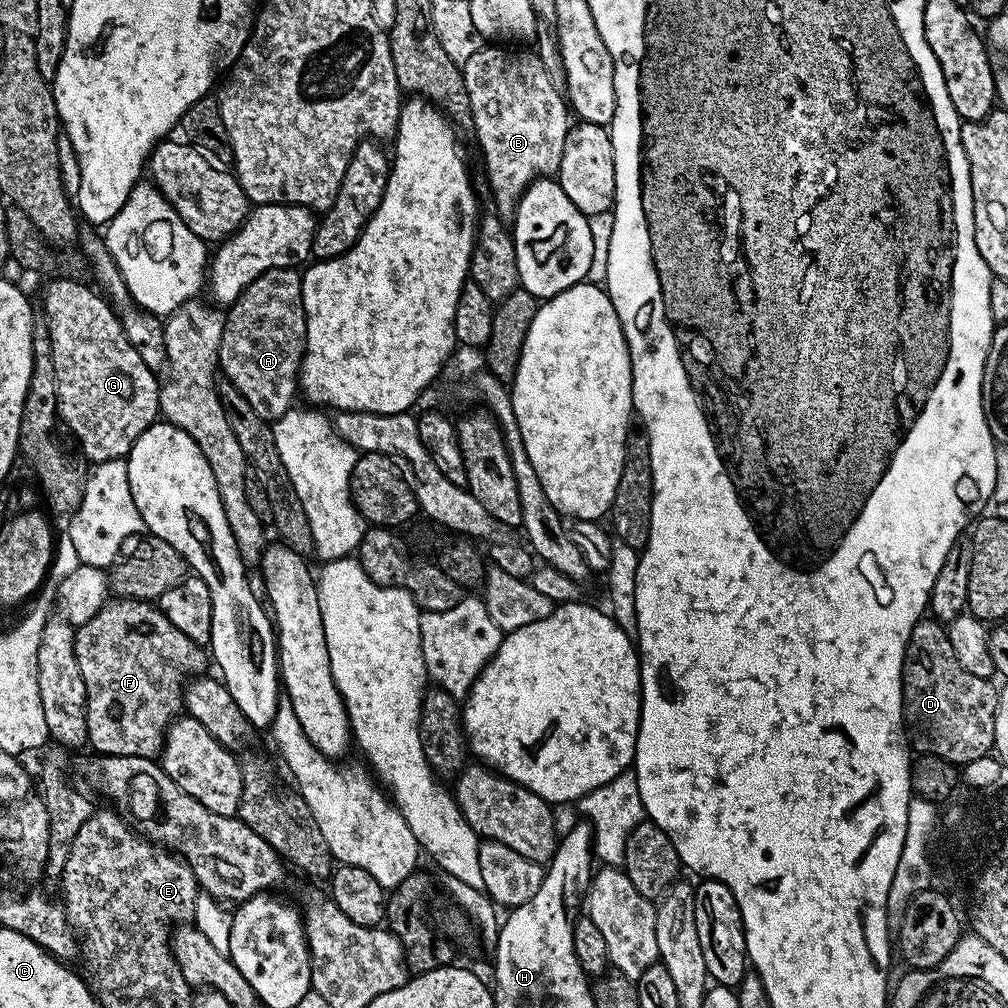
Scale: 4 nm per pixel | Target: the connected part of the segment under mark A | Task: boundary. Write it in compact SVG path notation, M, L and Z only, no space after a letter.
M275 268L254 278L254 282L250 282L250 286L246 286L243 294L227 309L218 364L223 375L242 394L242 398L254 406L254 411L264 420L275 422L293 407L295 400L292 399L298 396L298 377L305 346L306 314L302 302L301 273L294 268Z

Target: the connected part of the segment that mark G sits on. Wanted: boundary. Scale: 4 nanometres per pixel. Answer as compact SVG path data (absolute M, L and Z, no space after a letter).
M52 278L48 285L44 288L44 320L50 338L50 346L54 354L54 374L58 374L58 416L61 421L68 423L70 431L76 435L76 440L80 443L80 448L84 451L83 459L90 460L93 465L106 462L108 459L118 459L127 457L128 451L132 449L134 441L145 432L151 424L157 423L160 416L160 385L161 381L156 380L157 373L153 369L146 366L146 362L142 362L142 358L138 354L138 350L134 350L134 346L130 346L130 342L126 338L126 334L120 325L120 317L116 315L111 304L95 287L87 288L81 281L76 278Z

